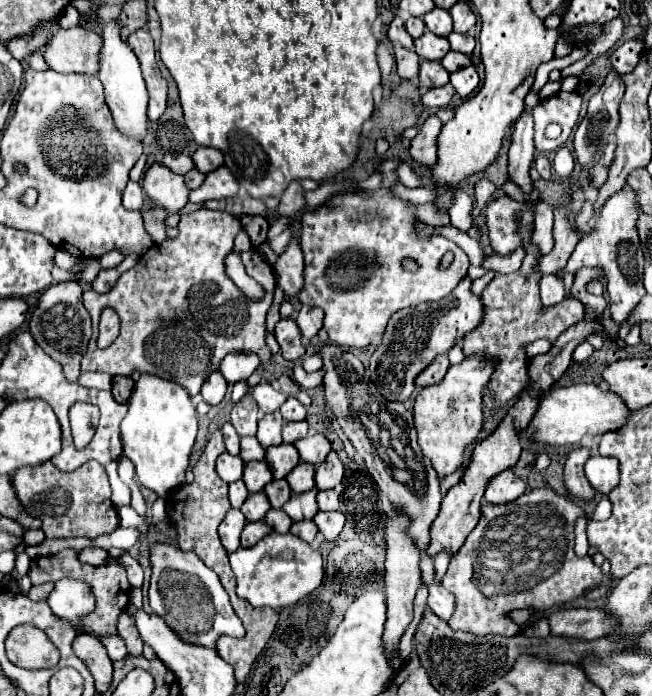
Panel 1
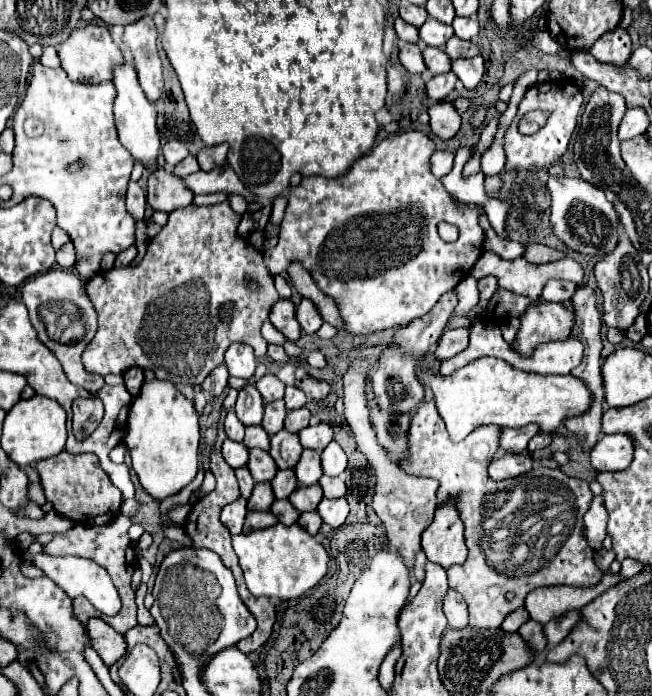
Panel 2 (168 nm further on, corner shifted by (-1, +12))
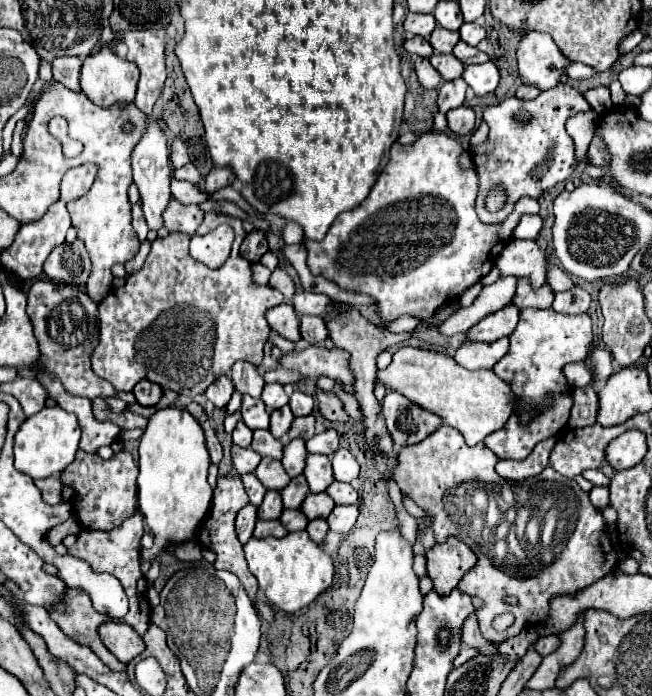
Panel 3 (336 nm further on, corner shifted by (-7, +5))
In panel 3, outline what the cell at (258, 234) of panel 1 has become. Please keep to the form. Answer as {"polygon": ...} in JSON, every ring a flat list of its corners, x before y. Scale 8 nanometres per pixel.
{"polygon":[[252,231,246,235,244,243,242,243,242,257,246,257,248,261,260,261,260,257,268,251,268,243,266,243,266,235,262,231]]}

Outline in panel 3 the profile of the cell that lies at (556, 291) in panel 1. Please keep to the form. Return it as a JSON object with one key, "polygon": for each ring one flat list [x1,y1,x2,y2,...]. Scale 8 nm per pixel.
{"polygon":[[572,287,570,291,564,293,556,293,552,309,558,313,568,313,568,315,578,315,578,313,586,313,590,309,590,293,582,287]]}

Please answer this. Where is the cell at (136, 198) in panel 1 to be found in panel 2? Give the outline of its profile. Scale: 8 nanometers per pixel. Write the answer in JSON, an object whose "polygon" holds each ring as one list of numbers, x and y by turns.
{"polygon":[[130,182,130,184,128,184,128,192,126,192,126,208,128,208,128,212,130,212,136,220,142,220,142,218,144,218,146,196,144,196,144,190,140,188,138,182]]}

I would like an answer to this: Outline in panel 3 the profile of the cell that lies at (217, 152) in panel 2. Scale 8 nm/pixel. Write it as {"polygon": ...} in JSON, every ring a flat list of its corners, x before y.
{"polygon":[[216,167,206,177,206,191,216,193,218,189,232,185,232,183,234,183,234,173,228,167]]}

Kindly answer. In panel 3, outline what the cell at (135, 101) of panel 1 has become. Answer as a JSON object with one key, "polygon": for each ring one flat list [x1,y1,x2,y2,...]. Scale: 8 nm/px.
{"polygon":[[150,121,146,127,144,137,140,139,140,143,136,145,134,153,132,153,132,169,134,169,134,183,140,191,142,197,142,209,144,209,144,217,150,229,158,231,164,223,162,223,162,213,170,201,170,181,172,181,172,167,170,167,170,157,168,157,168,143,166,143,166,135,160,129,160,125,156,121]]}

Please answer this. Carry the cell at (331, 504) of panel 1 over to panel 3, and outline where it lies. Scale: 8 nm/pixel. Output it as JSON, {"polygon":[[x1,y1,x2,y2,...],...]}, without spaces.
{"polygon":[[334,481,326,493,334,499,336,505,352,505,352,503,358,503,358,493,352,485,348,483,340,483,340,481]]}

